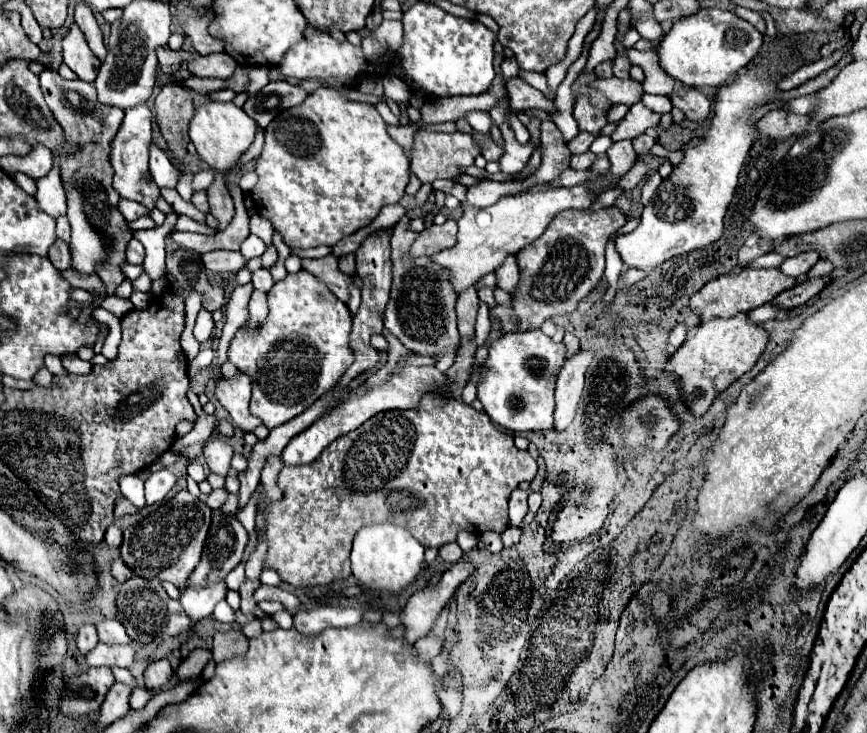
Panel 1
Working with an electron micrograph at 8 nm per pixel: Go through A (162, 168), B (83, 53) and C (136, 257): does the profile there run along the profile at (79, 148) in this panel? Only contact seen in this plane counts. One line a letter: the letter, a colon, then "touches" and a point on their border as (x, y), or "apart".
A: apart
B: touches (84, 81)
C: touches (126, 249)

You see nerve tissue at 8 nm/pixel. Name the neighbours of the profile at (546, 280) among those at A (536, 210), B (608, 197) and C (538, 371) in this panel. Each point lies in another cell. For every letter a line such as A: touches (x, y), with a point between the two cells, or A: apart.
A: touches (548, 225)
B: touches (601, 208)
C: touches (521, 330)

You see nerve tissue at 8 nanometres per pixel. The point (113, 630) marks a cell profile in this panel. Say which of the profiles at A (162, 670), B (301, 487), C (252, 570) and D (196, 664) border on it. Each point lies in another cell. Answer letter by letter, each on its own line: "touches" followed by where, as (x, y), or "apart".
A: apart
B: apart
C: apart
D: apart

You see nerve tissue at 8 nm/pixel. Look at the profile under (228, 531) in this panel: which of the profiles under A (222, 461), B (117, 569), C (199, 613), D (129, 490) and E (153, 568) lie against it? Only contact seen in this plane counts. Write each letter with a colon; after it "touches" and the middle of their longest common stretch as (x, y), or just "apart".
A: apart
B: apart
C: touches (205, 585)
D: apart
E: touches (202, 548)

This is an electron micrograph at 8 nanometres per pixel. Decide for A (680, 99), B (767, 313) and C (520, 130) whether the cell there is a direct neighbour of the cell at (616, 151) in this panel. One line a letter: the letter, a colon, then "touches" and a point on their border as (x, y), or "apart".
A: apart
B: apart
C: apart

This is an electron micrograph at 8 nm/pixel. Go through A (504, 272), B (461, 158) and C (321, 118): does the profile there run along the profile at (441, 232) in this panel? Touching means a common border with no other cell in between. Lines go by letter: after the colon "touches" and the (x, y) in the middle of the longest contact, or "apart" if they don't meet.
A: apart
B: apart
C: apart

